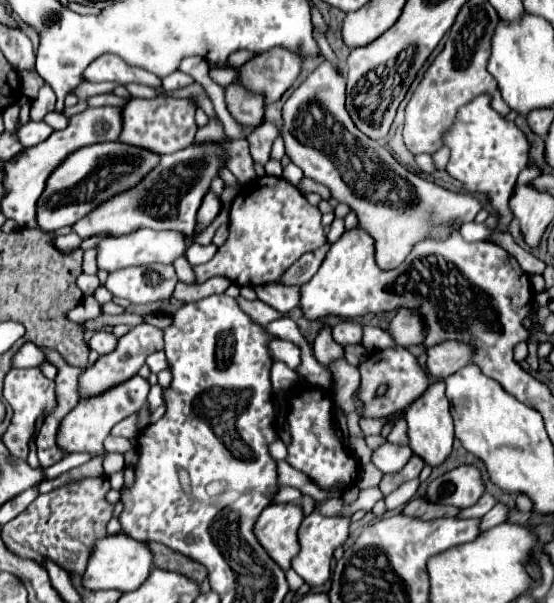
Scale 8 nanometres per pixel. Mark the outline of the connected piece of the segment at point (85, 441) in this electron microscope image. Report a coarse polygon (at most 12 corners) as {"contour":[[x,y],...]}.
{"contour":[[133,376],[95,400],[81,400],[61,422],[65,454],[103,458],[123,470],[107,452],[111,428],[147,404],[149,382]]}

